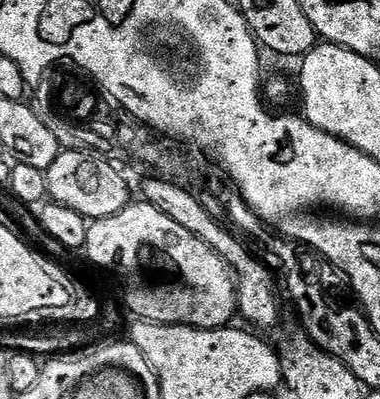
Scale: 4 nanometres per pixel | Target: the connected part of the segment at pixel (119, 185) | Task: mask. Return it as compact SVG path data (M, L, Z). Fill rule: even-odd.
M60 149L57 160L49 164L47 176L47 198L57 204L73 208L83 218L94 220L117 216L133 201L131 186L123 179L123 174L106 157L82 149Z

